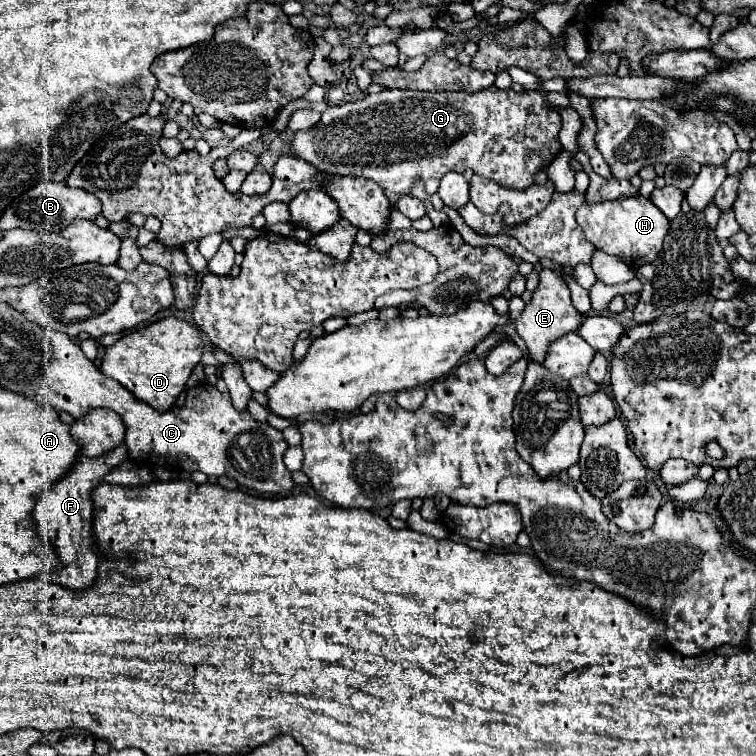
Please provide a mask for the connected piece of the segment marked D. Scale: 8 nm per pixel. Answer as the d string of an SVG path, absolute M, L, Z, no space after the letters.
M176 317L160 319L152 325L126 333L112 347L106 347L100 371L122 383L134 397L148 403L156 411L168 411L186 387L192 369L200 363L204 343L200 331Z

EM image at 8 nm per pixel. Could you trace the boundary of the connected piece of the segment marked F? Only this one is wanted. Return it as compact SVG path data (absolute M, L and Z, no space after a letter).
M122 443L114 447L110 455L92 457L92 459L80 455L72 471L64 479L60 479L56 485L52 483L34 507L34 517L38 521L38 531L42 539L58 547L58 557L64 563L64 567L57 571L54 582L66 589L74 589L74 591L88 589L98 575L96 573L98 557L88 557L88 555L96 555L96 551L92 549L94 535L92 535L92 495L90 493L94 491L94 487L102 483L102 477L110 473L110 469L114 469L116 465L120 465L126 459L126 453L128 449Z

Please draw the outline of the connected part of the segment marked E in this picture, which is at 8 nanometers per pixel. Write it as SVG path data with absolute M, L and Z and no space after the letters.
M542 269L538 291L534 291L532 301L524 307L520 319L516 321L516 331L522 337L522 341L526 343L530 359L540 361L540 365L542 365L548 345L554 343L558 337L576 331L580 327L580 323L582 323L582 315L572 305L570 289L566 287L564 279L558 273L550 271L550 269Z

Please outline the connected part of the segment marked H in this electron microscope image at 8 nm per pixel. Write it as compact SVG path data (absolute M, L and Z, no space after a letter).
M640 195L604 201L598 205L584 203L576 211L576 221L592 245L598 245L598 249L602 249L604 253L622 259L634 271L640 269L640 265L646 265L654 261L654 257L658 257L666 231L670 231L670 219L650 199L644 199Z

